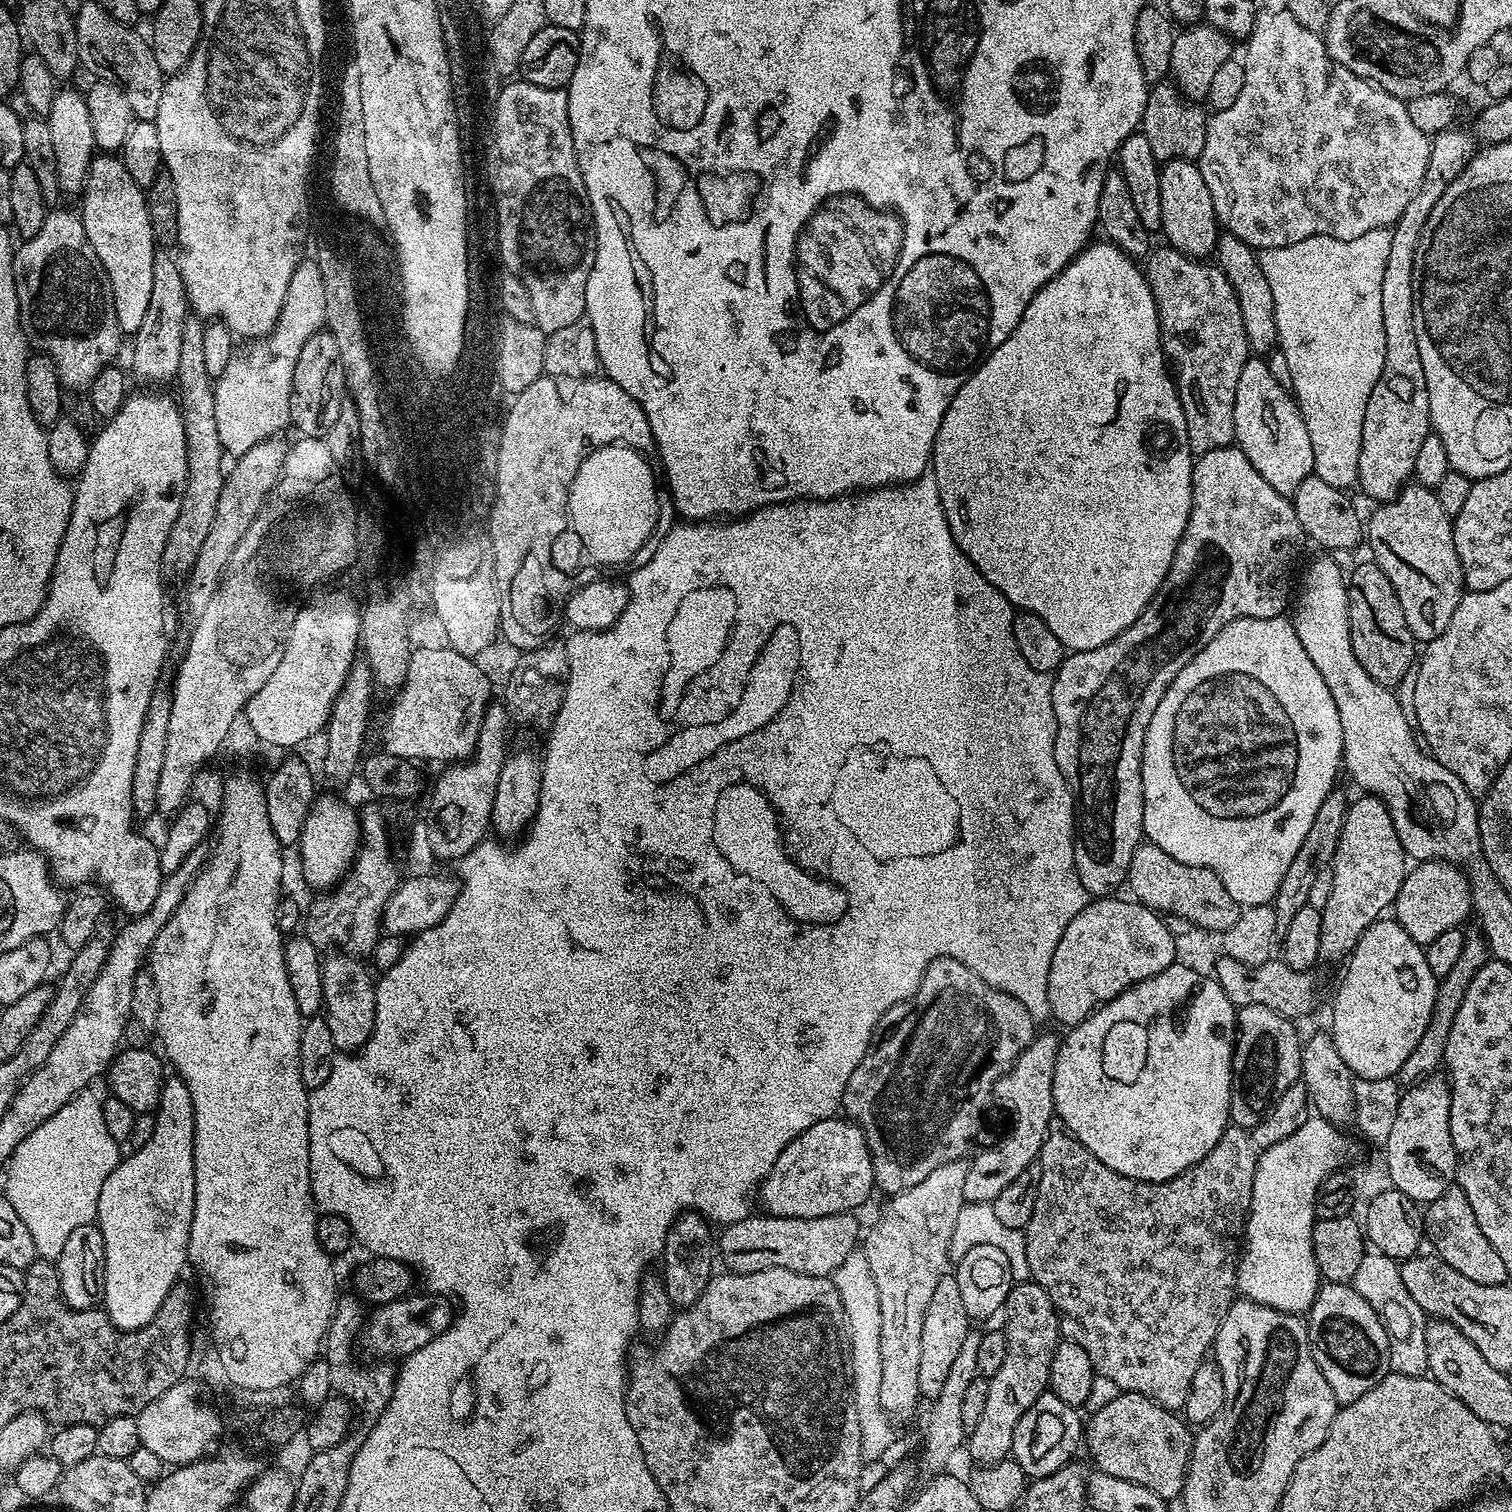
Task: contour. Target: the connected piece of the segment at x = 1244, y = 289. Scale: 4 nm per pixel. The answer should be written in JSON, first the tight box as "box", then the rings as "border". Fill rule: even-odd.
{"box":[1214,231,1280,354],"border":[[[1221,231],[1216,238],[1214,260],[1226,274],[1238,298],[1238,310],[1242,310],[1242,327],[1246,330],[1246,342],[1249,349],[1256,354],[1267,354],[1273,351],[1280,339],[1274,310],[1274,294],[1270,294],[1270,282],[1266,282],[1266,274],[1262,274],[1257,249],[1242,242],[1242,238]]]}

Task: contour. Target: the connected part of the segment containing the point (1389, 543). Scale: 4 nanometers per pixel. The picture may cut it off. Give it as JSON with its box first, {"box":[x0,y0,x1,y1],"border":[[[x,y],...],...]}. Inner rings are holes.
{"box":[1366,482,1466,642],"border":[[[1415,482],[1405,484],[1393,500],[1377,508],[1380,509],[1366,520],[1366,548],[1368,544],[1371,559],[1390,578],[1412,637],[1417,642],[1438,638],[1466,591],[1464,571],[1454,546],[1453,517],[1442,510],[1433,489]]]}

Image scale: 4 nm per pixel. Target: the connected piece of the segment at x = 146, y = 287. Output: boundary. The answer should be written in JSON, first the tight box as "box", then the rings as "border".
{"box":[78,154,158,334],"border":[[[116,154],[93,155],[84,179],[84,191],[79,197],[78,215],[94,254],[104,267],[114,298],[114,315],[118,317],[121,333],[134,334],[150,302],[154,258],[158,251],[152,236],[152,219],[148,213],[145,189],[139,188],[126,174],[126,166]]]}

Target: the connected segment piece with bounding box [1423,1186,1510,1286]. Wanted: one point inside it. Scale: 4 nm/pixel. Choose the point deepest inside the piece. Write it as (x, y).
(1449, 1221)

